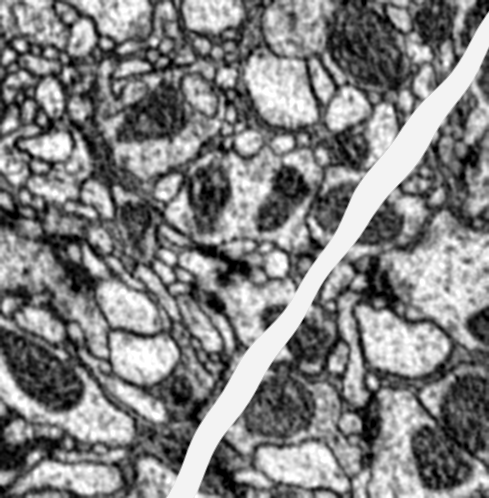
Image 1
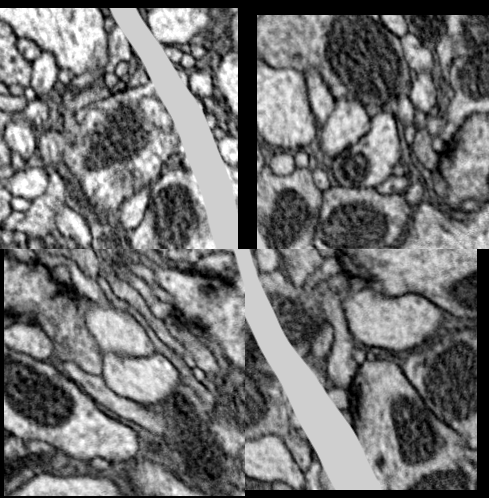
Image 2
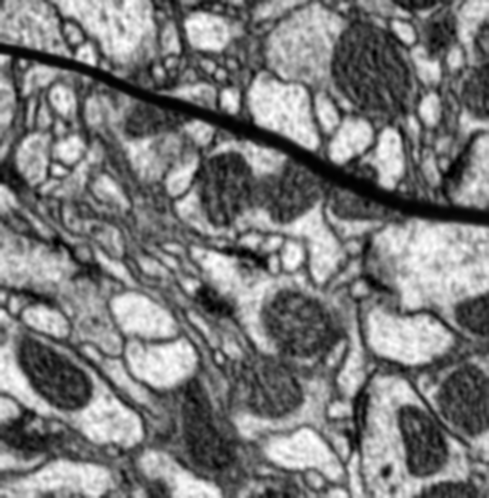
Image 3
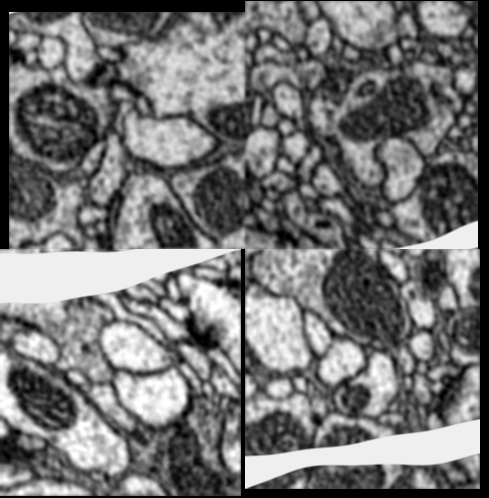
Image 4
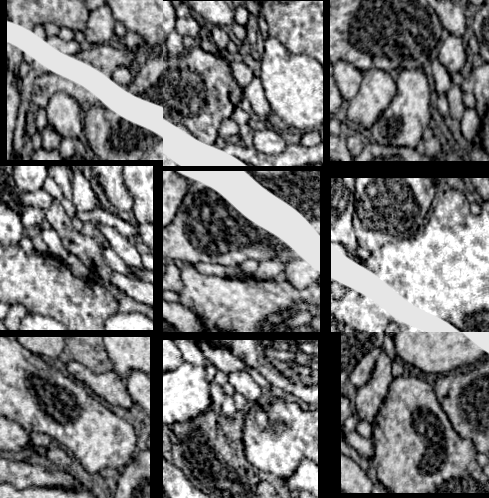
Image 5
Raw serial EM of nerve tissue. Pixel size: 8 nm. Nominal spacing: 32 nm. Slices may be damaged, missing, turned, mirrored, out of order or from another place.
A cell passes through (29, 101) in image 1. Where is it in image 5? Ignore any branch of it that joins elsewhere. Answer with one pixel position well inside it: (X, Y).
(51, 139)

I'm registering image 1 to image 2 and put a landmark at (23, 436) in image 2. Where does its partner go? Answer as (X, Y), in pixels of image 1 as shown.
(33, 419)

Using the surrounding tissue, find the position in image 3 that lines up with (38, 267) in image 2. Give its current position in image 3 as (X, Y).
(58, 247)

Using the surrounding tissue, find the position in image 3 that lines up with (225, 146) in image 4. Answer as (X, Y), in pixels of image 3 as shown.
(469, 344)

